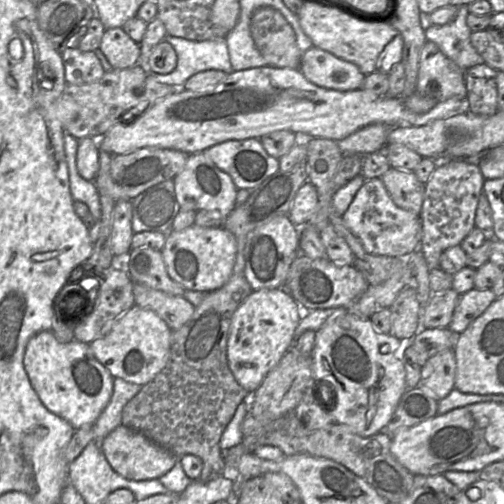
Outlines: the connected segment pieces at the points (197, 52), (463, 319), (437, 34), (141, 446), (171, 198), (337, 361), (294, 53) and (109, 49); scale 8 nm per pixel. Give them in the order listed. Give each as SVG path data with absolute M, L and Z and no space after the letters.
M165 36L164 41L171 44L177 55L177 66L169 74L148 73L159 83L182 89L185 82L194 74L206 70L220 70L226 74L234 72L225 38L205 41Z
M474 287L465 292L457 302L448 327L454 333L461 334L495 299L496 296L491 289L477 289Z
M460 5L451 22L436 25L427 22L428 14L420 12L426 40L434 42L444 55L463 70L484 63L483 58L470 42L472 30L466 24L468 14L468 5Z
M123 424L118 425L99 443L99 447L114 471L129 480L159 479L179 458L168 449L156 444L144 434Z
M173 179L147 189L131 200L131 203L134 233L172 231L172 223L180 211Z
M338 308L316 331L312 351L312 377L330 383L336 394L336 407L331 413L335 423L350 427L361 437L369 437L385 430L404 392L408 389L402 361L403 342L391 334L376 331L368 318L360 318Z
M270 6L256 9L250 22L250 33L254 44L269 66L299 69L302 52L296 43L296 35L282 13Z
M107 28L99 49L114 69L131 68L142 61L140 45L122 28Z

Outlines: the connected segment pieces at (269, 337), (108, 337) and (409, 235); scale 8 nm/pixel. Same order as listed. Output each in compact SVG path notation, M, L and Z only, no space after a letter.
M285 288L260 289L253 291L234 313L227 343L228 366L236 381L252 394L265 376L280 362L294 344L294 332L303 311Z
M135 304L101 334L89 345L96 359L115 378L142 386L151 381L169 360L172 330L150 309Z
M381 178L365 180L342 216L345 225L373 255L407 258L419 248L422 239L420 215L398 207Z

